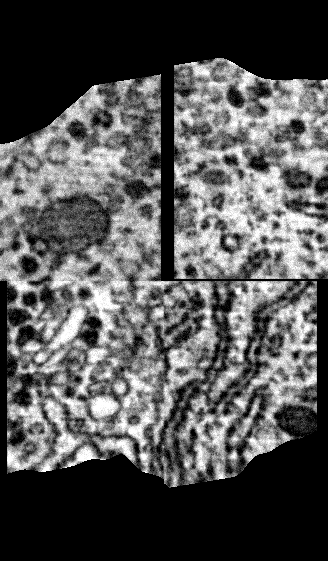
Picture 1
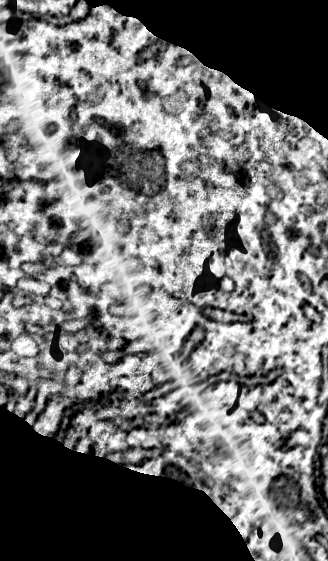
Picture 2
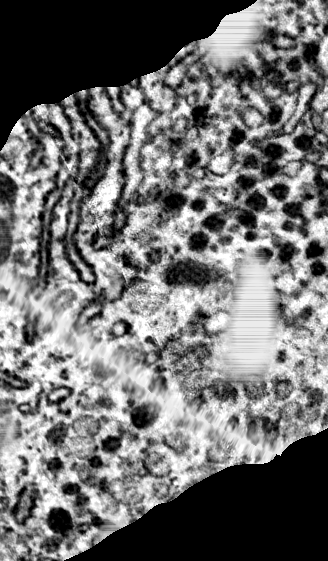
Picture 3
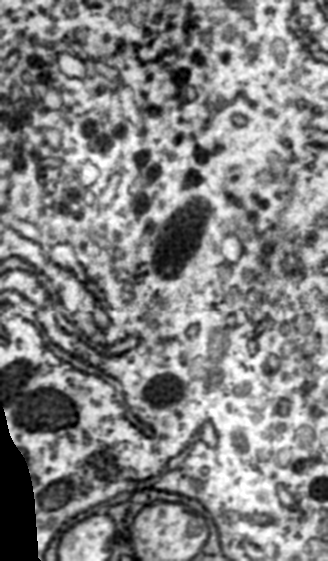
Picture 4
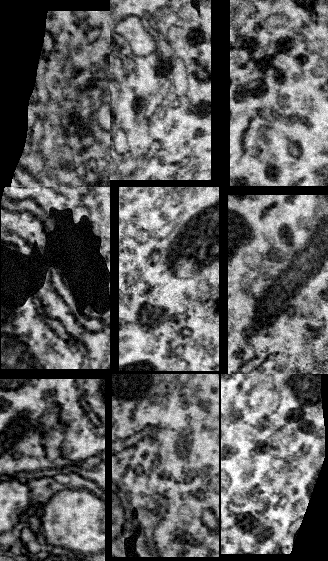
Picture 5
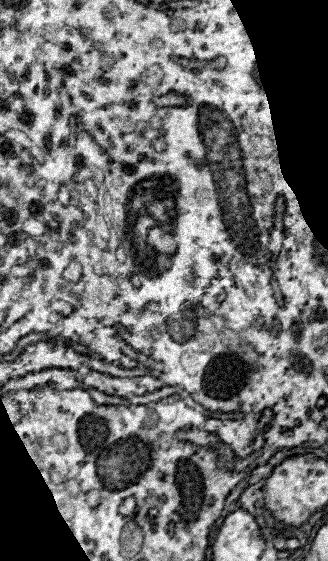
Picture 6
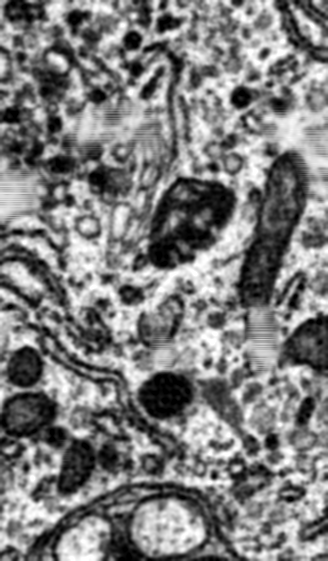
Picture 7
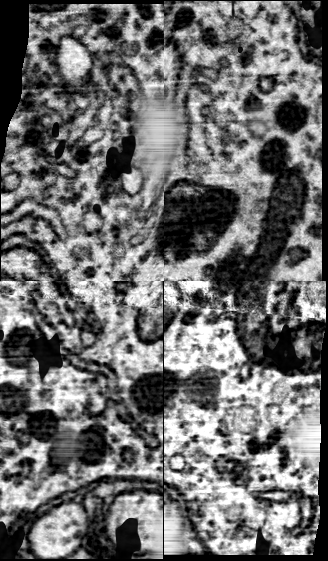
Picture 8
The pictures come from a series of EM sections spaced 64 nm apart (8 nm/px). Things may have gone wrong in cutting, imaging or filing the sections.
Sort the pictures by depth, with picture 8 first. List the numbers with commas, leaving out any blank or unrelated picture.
8, 7, 6, 5, 4, 3, 2, 1

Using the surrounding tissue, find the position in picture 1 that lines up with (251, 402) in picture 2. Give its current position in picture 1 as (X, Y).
(304, 311)

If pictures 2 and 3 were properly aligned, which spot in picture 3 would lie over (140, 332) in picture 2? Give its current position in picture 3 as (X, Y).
(133, 227)

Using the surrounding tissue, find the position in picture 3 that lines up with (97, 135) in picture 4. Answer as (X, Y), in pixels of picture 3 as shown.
(257, 151)

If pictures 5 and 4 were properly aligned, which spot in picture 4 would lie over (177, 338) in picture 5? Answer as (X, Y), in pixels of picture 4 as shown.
(188, 337)

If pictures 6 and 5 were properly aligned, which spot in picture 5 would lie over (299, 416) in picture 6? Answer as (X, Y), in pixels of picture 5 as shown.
(143, 465)

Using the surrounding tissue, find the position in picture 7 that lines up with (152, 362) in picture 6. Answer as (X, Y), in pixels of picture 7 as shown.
(111, 343)

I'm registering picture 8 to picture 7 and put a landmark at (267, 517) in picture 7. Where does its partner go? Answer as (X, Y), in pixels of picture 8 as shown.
(243, 519)

